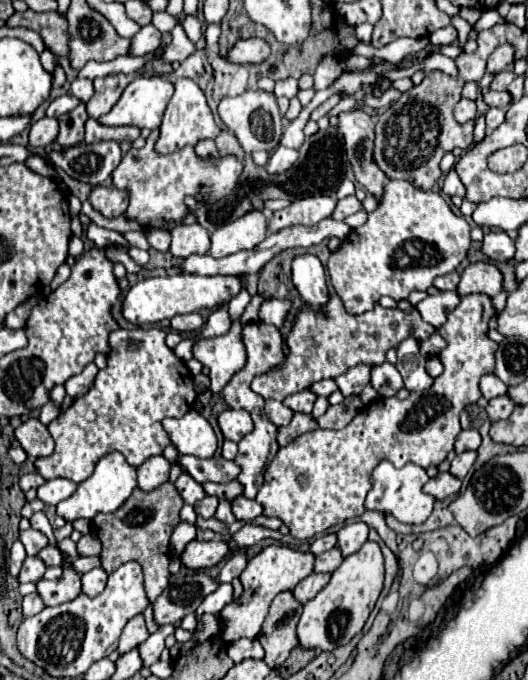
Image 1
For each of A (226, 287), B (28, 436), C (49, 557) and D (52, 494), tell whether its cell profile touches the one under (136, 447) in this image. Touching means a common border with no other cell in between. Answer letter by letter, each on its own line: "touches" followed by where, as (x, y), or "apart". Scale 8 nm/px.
A: touches (149, 326)
B: touches (53, 442)
C: apart
D: touches (62, 477)

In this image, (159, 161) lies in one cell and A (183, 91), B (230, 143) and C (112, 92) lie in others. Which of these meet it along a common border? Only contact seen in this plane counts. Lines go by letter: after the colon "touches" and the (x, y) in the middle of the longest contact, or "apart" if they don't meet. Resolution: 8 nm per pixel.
A: touches (169, 153)
B: touches (231, 155)
C: apart

